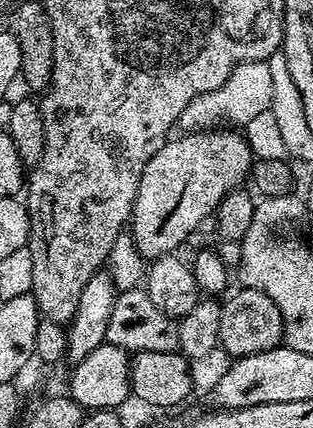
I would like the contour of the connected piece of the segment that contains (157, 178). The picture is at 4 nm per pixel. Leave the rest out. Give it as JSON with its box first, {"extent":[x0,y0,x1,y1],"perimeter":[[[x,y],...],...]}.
{"extent":[130,131,254,261],"perimeter":[[[189,131],[177,140],[169,139],[146,162],[130,221],[131,238],[145,261],[175,253],[176,247],[215,213],[222,198],[249,179],[254,163],[251,146],[236,132],[212,131]]]}

